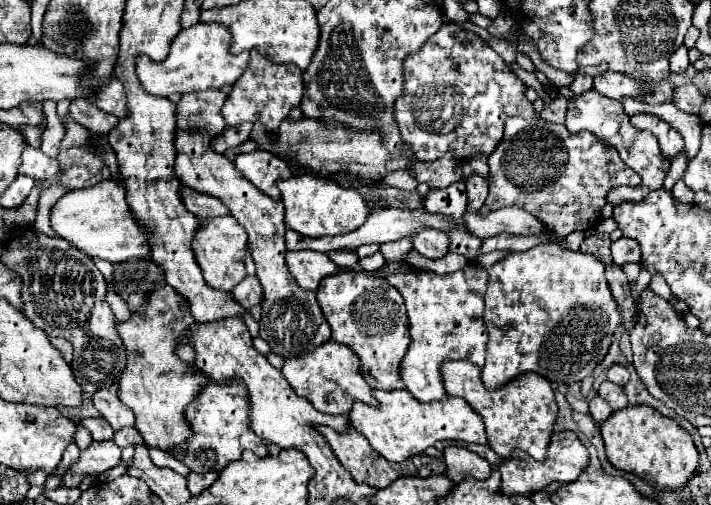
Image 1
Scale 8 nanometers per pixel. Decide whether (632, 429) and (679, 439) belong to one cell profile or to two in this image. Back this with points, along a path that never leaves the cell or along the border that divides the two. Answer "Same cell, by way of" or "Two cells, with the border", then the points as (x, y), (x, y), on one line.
Same cell, by way of (658, 423)

